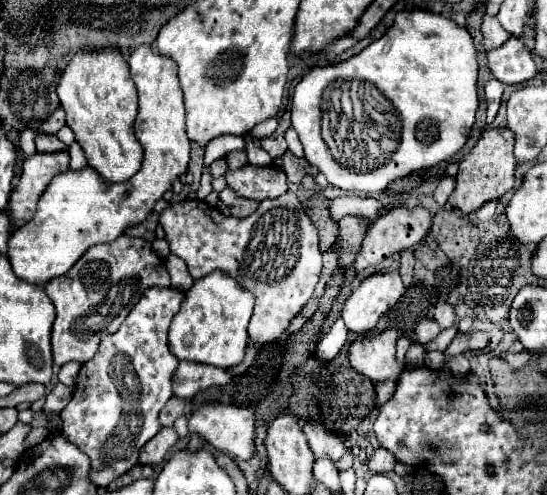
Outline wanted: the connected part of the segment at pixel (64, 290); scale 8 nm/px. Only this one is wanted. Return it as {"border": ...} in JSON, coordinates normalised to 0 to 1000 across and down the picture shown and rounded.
{"border":[[[219,475],[205,491],[165,499],[121,556],[91,564],[80,588],[102,620],[102,648],[95,661],[99,737],[113,741],[124,729],[165,729],[183,685],[216,669],[238,624],[252,612],[260,588],[271,580],[311,580],[311,556],[296,523],[278,507],[274,487],[234,475]]]}

